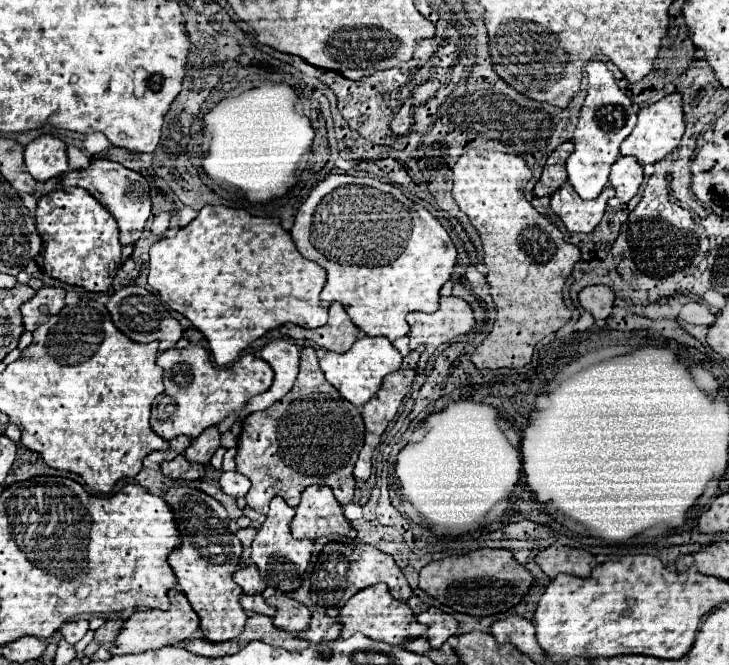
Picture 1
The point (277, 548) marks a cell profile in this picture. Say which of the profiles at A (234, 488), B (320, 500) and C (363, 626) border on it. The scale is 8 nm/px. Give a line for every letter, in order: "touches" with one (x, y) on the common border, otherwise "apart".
A: apart
B: touches (291, 532)
C: apart

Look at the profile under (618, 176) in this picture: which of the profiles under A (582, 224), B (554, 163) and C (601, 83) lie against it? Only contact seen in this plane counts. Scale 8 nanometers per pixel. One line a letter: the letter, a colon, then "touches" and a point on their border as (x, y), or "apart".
A: touches (612, 197)
B: apart
C: touches (610, 169)

